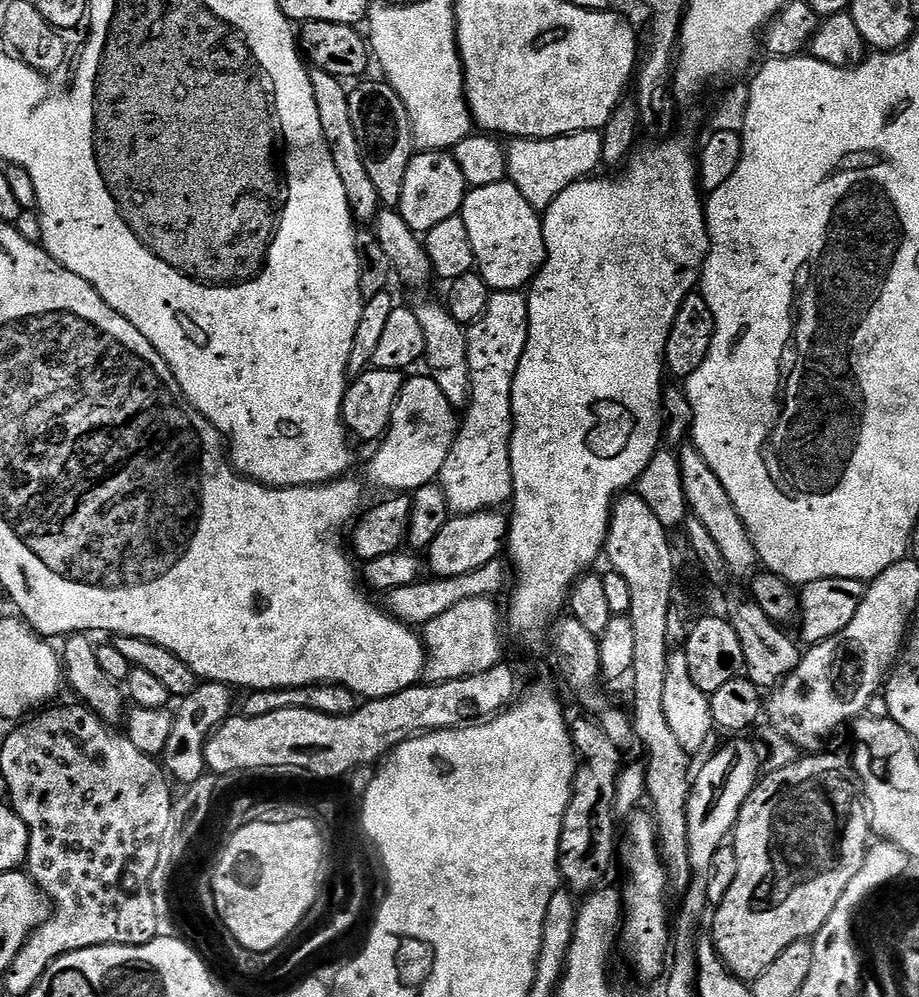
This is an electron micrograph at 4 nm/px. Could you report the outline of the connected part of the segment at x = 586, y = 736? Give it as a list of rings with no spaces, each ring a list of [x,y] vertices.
[[[583,714],[575,721],[571,721],[570,727],[572,730],[572,741],[576,747],[576,755],[580,761],[576,770],[576,777],[572,783],[572,797],[570,798],[570,806],[566,806],[566,814],[562,818],[562,834],[560,835],[560,841],[558,842],[558,866],[560,867],[560,878],[561,881],[566,885],[568,892],[572,894],[591,894],[596,891],[597,888],[601,887],[605,883],[604,875],[608,872],[608,867],[611,866],[612,860],[614,864],[614,857],[618,852],[618,836],[616,840],[616,816],[618,817],[618,809],[616,806],[616,787],[618,786],[618,778],[620,777],[620,770],[622,767],[622,756],[621,749],[617,748],[615,744],[611,744],[606,738],[606,734],[600,729],[600,721],[593,718],[591,715]]]

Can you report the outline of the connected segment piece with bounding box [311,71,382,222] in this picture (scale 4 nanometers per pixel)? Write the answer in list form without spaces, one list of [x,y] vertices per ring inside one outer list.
[[[328,72],[311,73],[314,86],[314,102],[318,102],[318,118],[322,118],[322,134],[332,149],[332,161],[338,169],[338,178],[346,189],[346,202],[357,221],[375,221],[376,213],[381,208],[378,190],[374,190],[374,181],[362,163],[362,150],[358,150],[358,138],[354,138],[354,125],[350,123],[349,89],[343,88],[341,77],[331,76]]]

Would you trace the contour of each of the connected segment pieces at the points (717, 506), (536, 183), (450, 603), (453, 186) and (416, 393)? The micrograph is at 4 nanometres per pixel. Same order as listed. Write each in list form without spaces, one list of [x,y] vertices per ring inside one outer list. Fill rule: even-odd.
[[[694,446],[687,447],[681,447],[678,452],[687,511],[696,516],[698,522],[702,522],[702,526],[706,526],[710,538],[714,538],[715,545],[722,552],[725,569],[731,575],[733,572],[736,576],[751,577],[758,564],[754,542],[750,538],[738,510],[734,510],[734,502],[730,502],[730,494],[726,494],[726,486],[722,486],[722,482],[718,482],[718,478],[714,474],[714,470],[710,470],[710,466],[706,466],[706,458],[702,458],[700,451]]]
[[[578,132],[575,136],[559,136],[553,140],[513,139],[507,145],[507,179],[522,190],[522,198],[537,210],[543,210],[576,180],[591,177],[602,164],[600,132]]]
[[[497,558],[486,562],[486,566],[478,566],[478,570],[470,570],[468,574],[422,578],[417,584],[398,586],[398,590],[387,593],[386,608],[394,620],[400,620],[409,626],[423,626],[441,616],[446,610],[453,609],[458,602],[466,599],[498,597],[503,588],[505,591],[509,580],[509,565],[503,559]]]
[[[417,151],[412,157],[410,166],[406,166],[406,182],[402,182],[402,198],[398,211],[406,218],[406,226],[410,226],[417,234],[426,234],[438,222],[446,222],[446,218],[457,215],[463,209],[464,197],[470,189],[466,178],[462,178],[462,170],[458,170],[455,155],[447,151]]]
[[[421,374],[421,376],[416,376],[413,378],[405,379],[404,389],[400,391],[400,397],[396,399],[396,405],[392,408],[392,417],[388,422],[388,430],[384,433],[382,439],[379,441],[376,453],[372,456],[372,461],[368,464],[368,476],[372,480],[377,480],[384,488],[396,488],[397,493],[400,494],[411,494],[416,491],[416,489],[422,487],[424,484],[431,484],[437,479],[442,470],[442,466],[446,462],[446,454],[450,454],[450,446],[454,446],[454,438],[456,437],[456,429],[458,427],[458,412],[457,409],[453,408],[450,402],[446,402],[446,394],[442,394],[442,390],[438,390],[438,382],[434,382],[432,377],[427,374]]]

